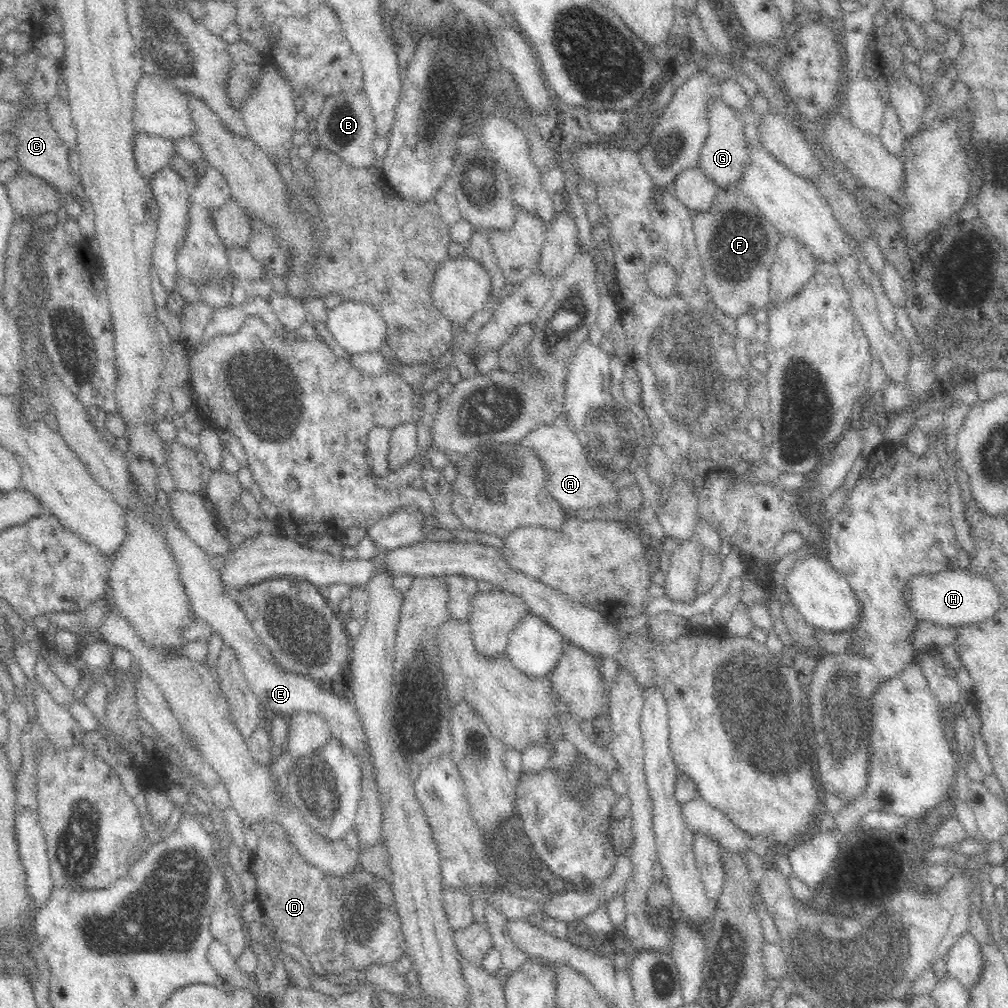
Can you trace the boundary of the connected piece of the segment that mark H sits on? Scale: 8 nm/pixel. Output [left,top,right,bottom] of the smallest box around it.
[902,570,1000,628]

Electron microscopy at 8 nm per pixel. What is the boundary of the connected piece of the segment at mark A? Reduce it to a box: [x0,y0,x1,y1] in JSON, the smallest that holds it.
[519,416,620,514]

